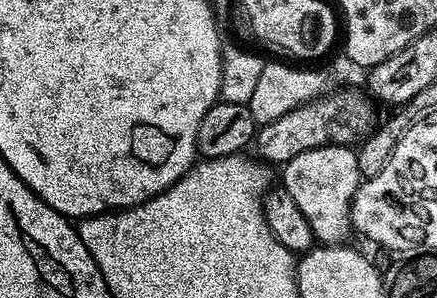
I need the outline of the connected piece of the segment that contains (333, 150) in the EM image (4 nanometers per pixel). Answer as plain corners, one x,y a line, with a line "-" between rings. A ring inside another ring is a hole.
331,144
317,146
300,152
291,162
285,163
281,185
288,196
296,202
296,207
310,224
315,239
327,246
345,243
352,234
351,210
356,205
356,195
360,189
358,155
349,145

